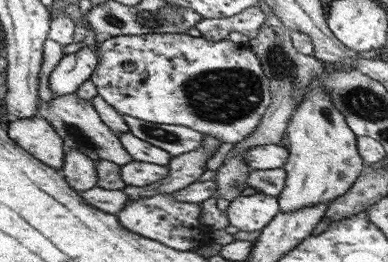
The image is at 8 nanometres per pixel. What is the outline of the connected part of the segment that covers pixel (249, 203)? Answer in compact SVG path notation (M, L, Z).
M256 193L230 200L225 216L238 231L260 231L278 211L278 197Z

